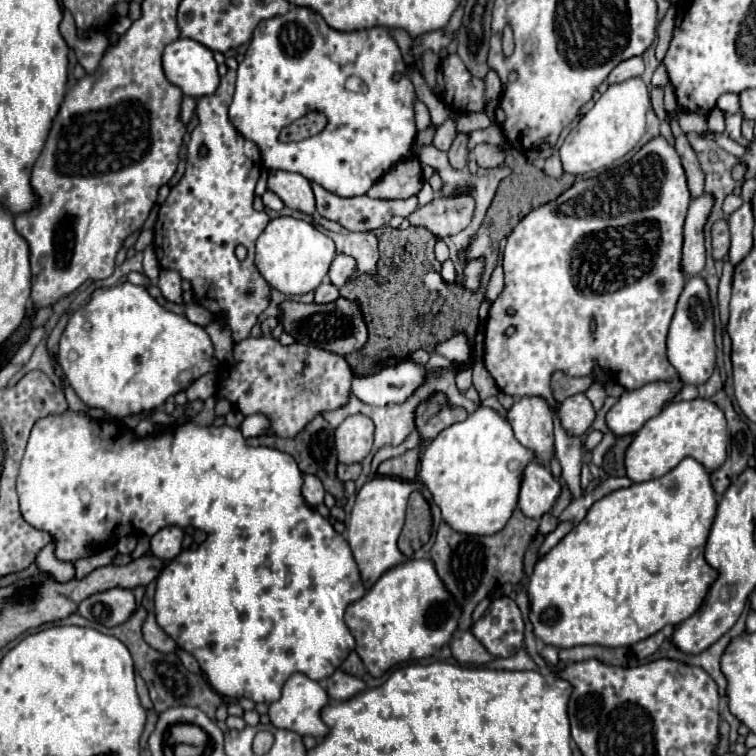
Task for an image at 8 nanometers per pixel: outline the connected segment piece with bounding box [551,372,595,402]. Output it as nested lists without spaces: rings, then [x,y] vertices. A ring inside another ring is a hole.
[[[555,372],[553,374],[553,380],[551,380],[551,388],[553,388],[553,394],[559,402],[563,402],[565,398],[577,394],[577,392],[585,392],[591,384],[595,382],[593,376],[585,376],[585,378],[571,378],[563,372]]]

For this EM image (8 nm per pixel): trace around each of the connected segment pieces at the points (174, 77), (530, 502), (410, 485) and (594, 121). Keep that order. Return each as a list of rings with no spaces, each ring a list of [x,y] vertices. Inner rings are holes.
[[[179,38],[165,48],[163,72],[173,86],[181,88],[185,96],[195,100],[209,96],[219,86],[213,52],[189,38]]]
[[[531,462],[525,468],[519,494],[519,508],[525,516],[539,520],[553,508],[559,494],[561,484],[553,478],[549,468],[541,466],[539,462]]]
[[[375,476],[357,492],[357,502],[346,520],[344,536],[361,570],[365,588],[371,588],[373,582],[383,572],[387,572],[391,566],[401,564],[405,560],[405,556],[397,548],[397,538],[403,530],[407,498],[415,488],[417,488],[415,482],[407,482],[391,476]]]
[[[641,78],[611,84],[563,140],[559,148],[563,170],[569,174],[585,174],[609,166],[631,152],[645,134],[645,114],[649,104],[649,90]]]

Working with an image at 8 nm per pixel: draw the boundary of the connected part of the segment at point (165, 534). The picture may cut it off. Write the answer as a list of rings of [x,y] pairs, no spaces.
[[[167,526],[151,538],[151,552],[161,560],[173,560],[181,552],[183,530],[179,526]]]

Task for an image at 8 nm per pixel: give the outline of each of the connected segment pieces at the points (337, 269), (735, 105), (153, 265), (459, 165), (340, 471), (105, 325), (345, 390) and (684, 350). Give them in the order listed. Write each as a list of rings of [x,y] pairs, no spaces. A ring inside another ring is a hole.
[[[337,254],[335,260],[331,262],[331,268],[329,268],[329,278],[331,282],[341,288],[357,270],[357,264],[351,256],[343,256],[343,254]]]
[[[723,94],[723,96],[717,100],[717,108],[721,108],[723,112],[741,114],[741,108],[739,108],[739,94]]]
[[[153,246],[145,248],[145,260],[143,260],[143,274],[149,278],[149,280],[155,280],[159,276],[159,262],[155,258],[155,252],[153,252]]]
[[[457,134],[452,143],[451,148],[449,148],[449,162],[453,168],[457,170],[463,170],[467,166],[467,158],[469,158],[469,150],[467,150],[467,134]]]
[[[339,464],[337,466],[337,476],[341,482],[347,482],[347,480],[357,480],[361,474],[361,464]]]
[[[131,282],[111,288],[97,288],[89,302],[71,314],[59,348],[59,364],[77,396],[87,406],[103,408],[117,420],[141,410],[157,408],[167,400],[167,396],[186,390],[194,379],[191,372],[183,370],[189,370],[191,364],[201,364],[205,358],[215,358],[213,342],[205,328],[161,306],[149,296],[147,286],[137,286]],[[87,322],[91,324],[91,330],[83,328]]]
[[[261,336],[261,338],[245,338],[243,342],[237,342],[235,344],[235,360],[237,360],[237,364],[229,370],[229,378],[219,384],[217,396],[227,398],[245,416],[251,416],[257,412],[269,416],[273,422],[273,432],[279,438],[293,438],[297,432],[301,432],[313,420],[313,416],[327,412],[327,410],[335,410],[343,404],[347,404],[347,400],[349,400],[353,372],[351,372],[349,364],[345,362],[345,358],[337,356],[333,352],[313,348],[313,346],[303,346],[303,344],[283,346],[275,338]]]
[[[701,276],[687,280],[675,316],[671,320],[667,336],[667,358],[677,370],[677,376],[683,384],[705,384],[715,370],[715,338],[713,338],[713,308],[709,302],[709,290]]]

